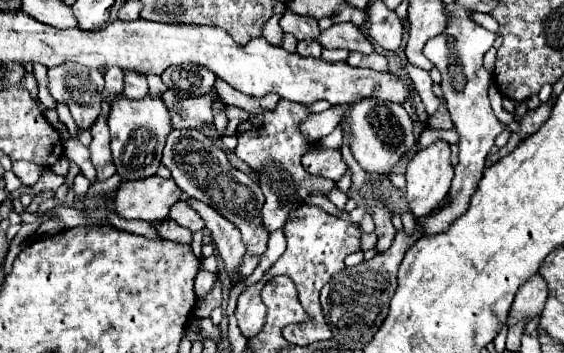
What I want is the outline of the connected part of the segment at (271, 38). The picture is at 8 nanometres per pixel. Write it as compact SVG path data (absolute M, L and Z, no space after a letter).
M280 16L270 18L270 20L264 24L264 30L262 30L262 38L266 38L266 40L268 40L270 44L274 44L274 46L280 46L282 36L284 36L278 20L280 20Z

